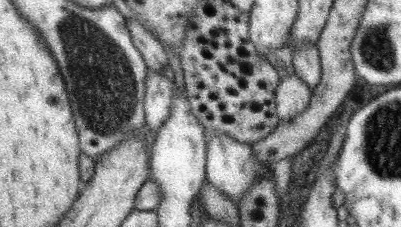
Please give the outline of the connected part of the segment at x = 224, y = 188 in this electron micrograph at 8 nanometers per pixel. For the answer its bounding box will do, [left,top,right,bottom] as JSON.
[205,134,263,204]

